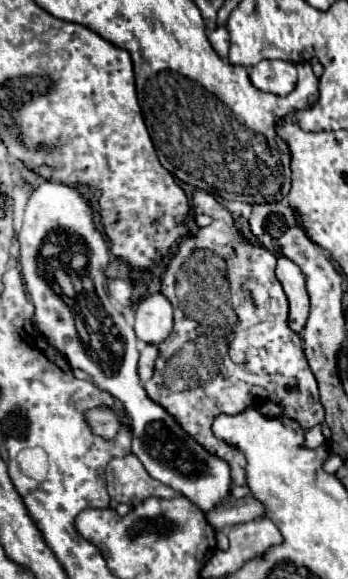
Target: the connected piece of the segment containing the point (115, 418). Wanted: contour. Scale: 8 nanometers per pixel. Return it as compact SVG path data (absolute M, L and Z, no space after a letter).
M117 404L113 410L99 408L97 414L95 414L95 408L87 410L85 418L87 418L87 426L91 426L91 432L95 436L101 436L103 440L113 440L119 432L121 424L131 424L127 414L123 412L121 404Z

